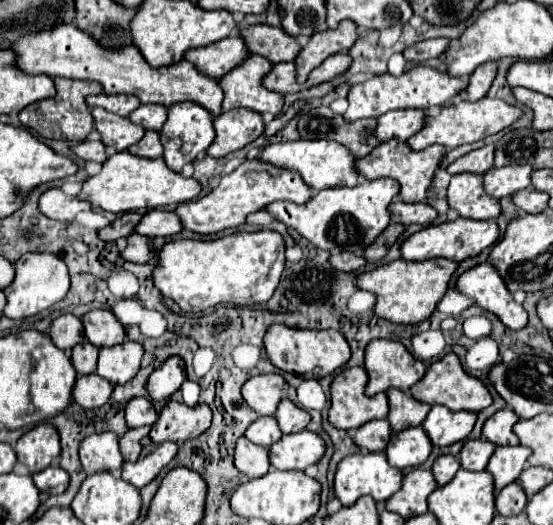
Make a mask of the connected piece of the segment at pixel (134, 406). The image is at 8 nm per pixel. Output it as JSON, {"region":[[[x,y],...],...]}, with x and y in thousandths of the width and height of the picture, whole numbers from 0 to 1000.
{"region":[[[242,756],[228,768],[228,806],[231,806],[231,813],[278,810],[282,798],[286,798],[286,787],[282,787],[271,760]]]}

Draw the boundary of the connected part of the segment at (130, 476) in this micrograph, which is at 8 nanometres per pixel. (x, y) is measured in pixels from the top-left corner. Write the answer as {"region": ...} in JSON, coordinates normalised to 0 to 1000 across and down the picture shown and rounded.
{"region":[[[297,840],[289,848],[271,848],[257,859],[253,874],[242,882],[221,886],[221,912],[257,931],[268,924],[322,863],[322,848],[311,840]]]}

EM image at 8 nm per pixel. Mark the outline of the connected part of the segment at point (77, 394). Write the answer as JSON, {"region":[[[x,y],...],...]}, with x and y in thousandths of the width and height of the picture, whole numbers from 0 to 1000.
{"region":[[[174,710],[145,714],[130,741],[130,760],[148,771],[152,779],[174,779],[184,775],[203,749],[203,730],[184,722]]]}

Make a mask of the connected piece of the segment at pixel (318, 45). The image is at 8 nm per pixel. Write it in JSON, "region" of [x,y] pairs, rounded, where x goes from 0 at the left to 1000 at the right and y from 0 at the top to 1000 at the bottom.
{"region":[[[622,40],[608,55],[593,55],[586,63],[571,63],[553,90],[542,97],[542,112],[535,112],[535,152],[550,158],[557,150],[561,135],[575,128],[586,112],[593,112],[604,101],[626,101],[647,74],[644,44]]]}

